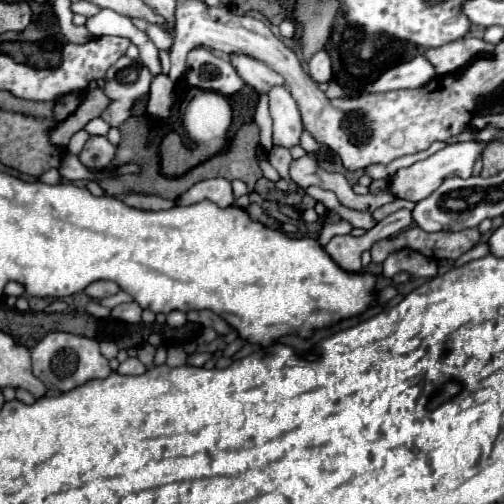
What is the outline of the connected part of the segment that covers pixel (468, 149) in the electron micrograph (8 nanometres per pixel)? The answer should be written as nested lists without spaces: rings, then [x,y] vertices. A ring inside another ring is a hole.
[[[464,141],[464,143],[452,143],[448,145],[446,149],[434,153],[432,157],[424,159],[424,161],[418,161],[414,163],[412,167],[406,167],[406,169],[400,169],[398,175],[392,179],[390,183],[390,191],[400,197],[400,199],[408,199],[408,201],[422,201],[426,199],[430,193],[434,193],[444,179],[448,177],[470,177],[472,175],[472,167],[478,159],[478,155],[484,151],[486,143],[484,141]]]

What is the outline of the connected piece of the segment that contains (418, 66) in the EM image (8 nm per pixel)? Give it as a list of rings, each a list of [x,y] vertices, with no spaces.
[[[416,55],[412,61],[386,71],[382,77],[378,77],[374,83],[370,83],[370,87],[366,87],[366,91],[416,89],[416,87],[424,87],[436,75],[438,73],[436,73],[434,65],[424,55]]]

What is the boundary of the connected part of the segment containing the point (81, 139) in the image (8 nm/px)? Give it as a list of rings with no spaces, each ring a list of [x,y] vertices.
[[[78,131],[72,139],[70,139],[70,143],[68,143],[68,153],[72,153],[72,155],[78,155],[80,151],[82,151],[82,147],[84,147],[84,143],[88,141],[88,133],[86,131]]]

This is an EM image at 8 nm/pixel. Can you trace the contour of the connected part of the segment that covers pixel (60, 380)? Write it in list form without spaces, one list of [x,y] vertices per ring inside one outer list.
[[[48,333],[34,349],[32,349],[32,371],[38,379],[42,379],[42,383],[52,391],[72,391],[92,379],[104,379],[106,375],[112,373],[108,359],[100,353],[98,341],[88,339],[88,337],[80,337],[80,335],[72,335],[72,333]]]

